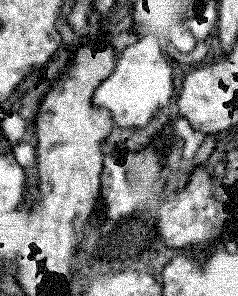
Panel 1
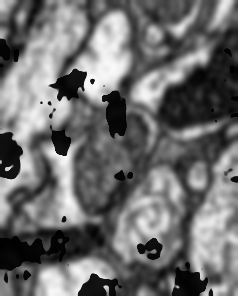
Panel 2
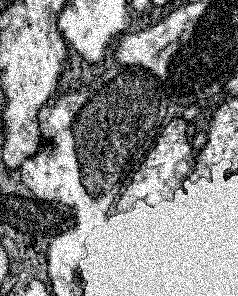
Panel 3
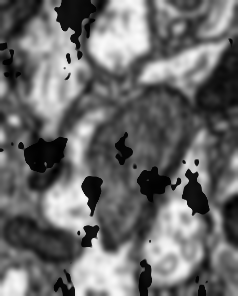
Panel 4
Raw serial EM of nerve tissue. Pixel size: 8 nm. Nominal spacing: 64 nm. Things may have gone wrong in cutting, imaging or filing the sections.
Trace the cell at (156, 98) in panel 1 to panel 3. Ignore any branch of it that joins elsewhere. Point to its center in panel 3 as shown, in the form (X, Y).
(94, 14)

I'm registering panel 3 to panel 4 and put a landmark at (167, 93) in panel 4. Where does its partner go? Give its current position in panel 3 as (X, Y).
(144, 71)

